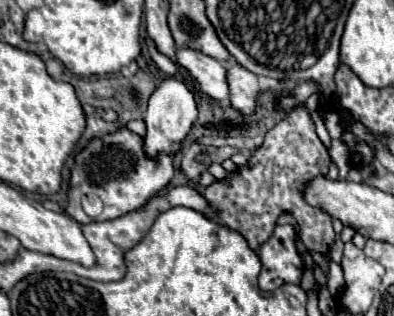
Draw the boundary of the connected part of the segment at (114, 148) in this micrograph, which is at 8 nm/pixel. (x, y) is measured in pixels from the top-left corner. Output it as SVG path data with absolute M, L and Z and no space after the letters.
M118 129L116 133L92 139L84 147L84 151L76 155L72 177L70 177L66 211L78 223L90 223L92 219L84 213L80 205L80 197L86 193L96 193L104 203L104 211L98 215L96 221L122 217L128 211L140 209L150 197L154 197L162 187L170 183L172 175L174 169L170 155L160 155L156 161L148 159L142 149L142 137L138 137L130 129Z

